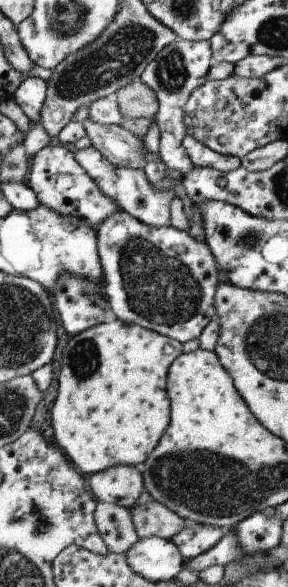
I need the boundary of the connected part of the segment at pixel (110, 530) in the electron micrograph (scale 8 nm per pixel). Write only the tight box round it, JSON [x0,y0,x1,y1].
[95,500,140,554]

